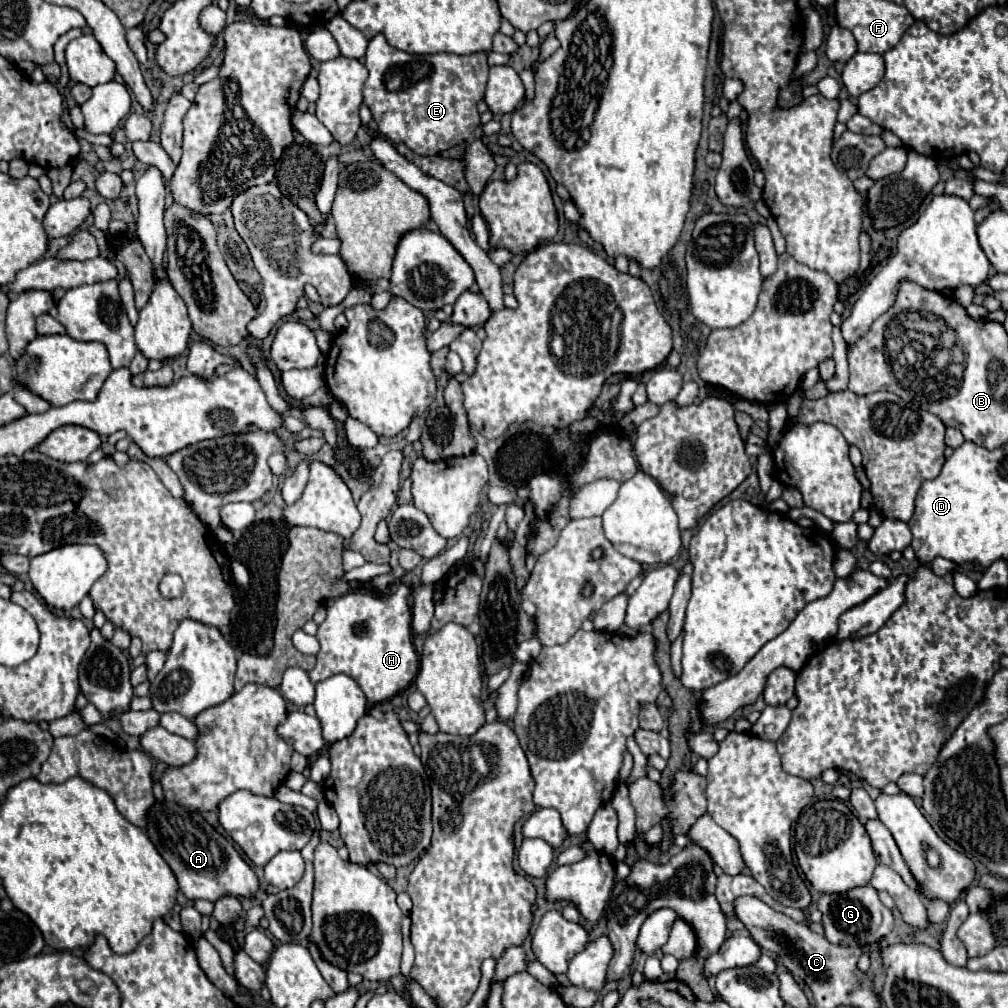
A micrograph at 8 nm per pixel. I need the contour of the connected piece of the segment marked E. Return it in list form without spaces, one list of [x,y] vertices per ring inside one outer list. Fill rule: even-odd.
[[[377,34],[365,54],[365,66],[369,70],[369,78],[363,90],[363,104],[371,110],[373,120],[379,126],[379,132],[393,144],[403,142],[407,148],[421,156],[433,156],[443,150],[449,150],[461,142],[465,142],[481,124],[477,102],[483,100],[489,64],[487,52],[475,52],[467,56],[457,54],[431,54],[431,56],[415,56],[403,50],[397,50],[387,44],[383,34]]]

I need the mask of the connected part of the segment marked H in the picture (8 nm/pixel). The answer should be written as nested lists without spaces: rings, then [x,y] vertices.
[[[399,584],[391,594],[367,590],[335,598],[327,608],[327,618],[317,628],[321,650],[317,666],[309,672],[311,682],[317,684],[335,674],[347,674],[359,684],[371,704],[385,702],[403,692],[419,670],[419,656],[411,634],[411,600],[407,600],[407,594],[409,588]]]

